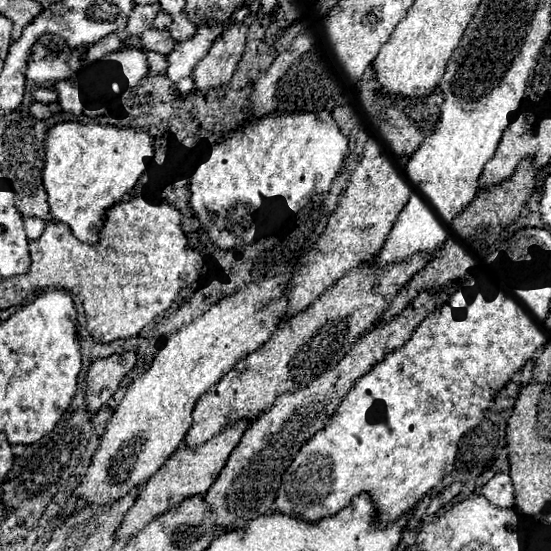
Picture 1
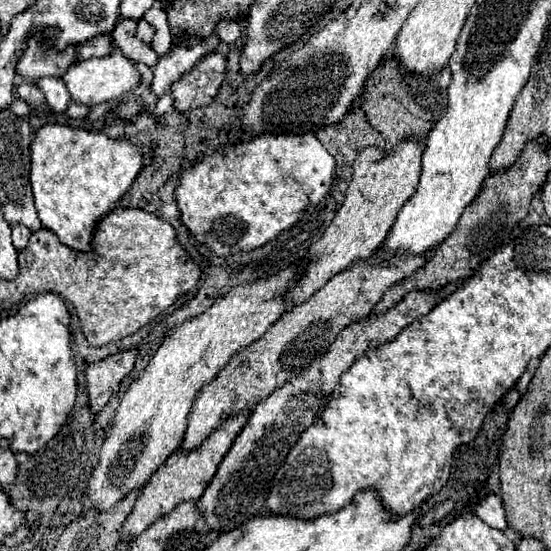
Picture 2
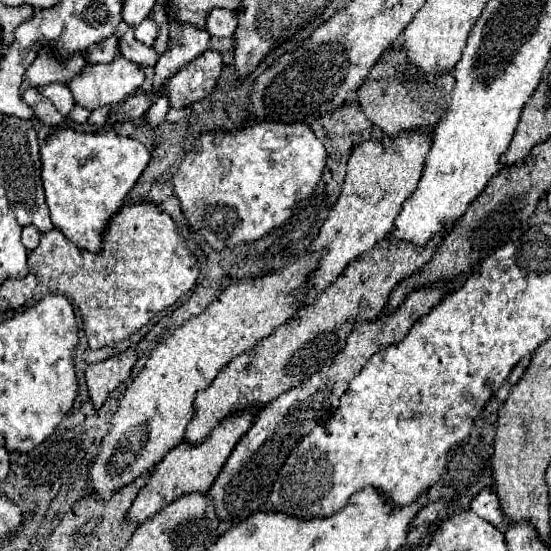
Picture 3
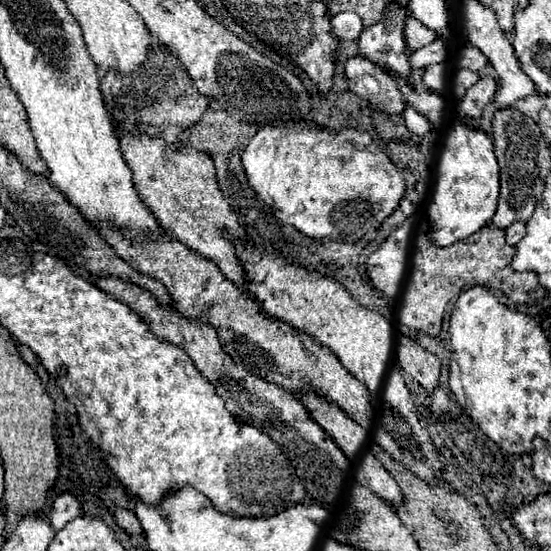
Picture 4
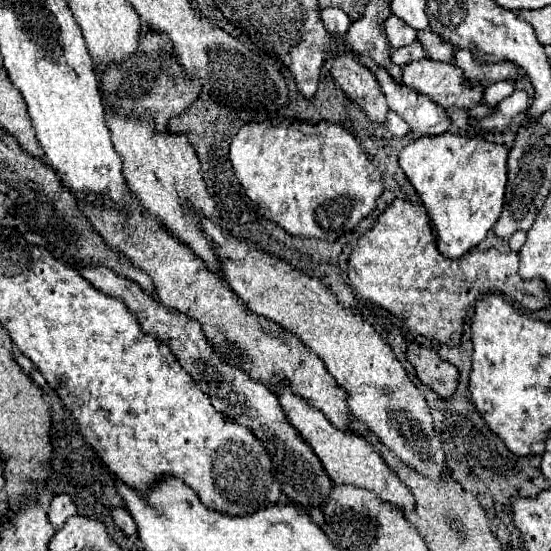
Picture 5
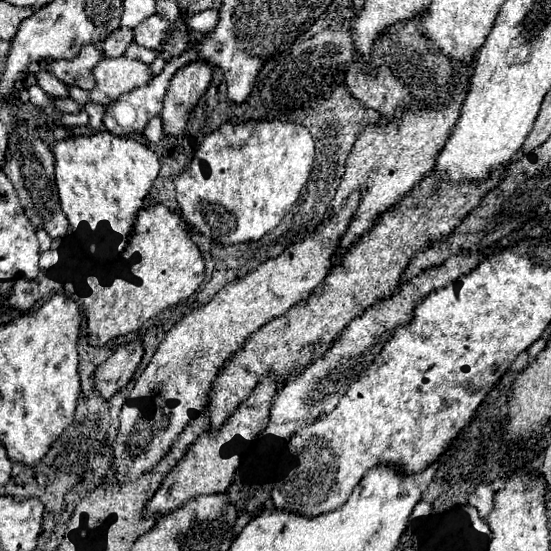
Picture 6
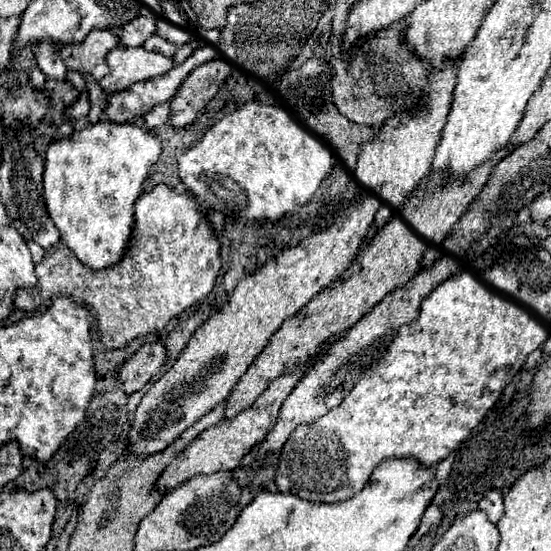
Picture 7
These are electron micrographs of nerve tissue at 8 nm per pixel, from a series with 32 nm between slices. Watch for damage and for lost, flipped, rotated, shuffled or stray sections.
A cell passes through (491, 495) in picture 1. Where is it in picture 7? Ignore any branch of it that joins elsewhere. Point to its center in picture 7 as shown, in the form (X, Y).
(493, 502)

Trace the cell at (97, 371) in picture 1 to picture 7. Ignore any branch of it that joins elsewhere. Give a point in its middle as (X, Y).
(147, 363)

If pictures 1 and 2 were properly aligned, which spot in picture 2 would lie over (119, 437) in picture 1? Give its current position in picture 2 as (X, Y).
(116, 444)

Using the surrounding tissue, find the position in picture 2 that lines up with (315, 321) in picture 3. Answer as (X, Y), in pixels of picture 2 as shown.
(310, 314)

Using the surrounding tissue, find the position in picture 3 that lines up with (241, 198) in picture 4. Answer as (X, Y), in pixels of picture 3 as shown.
(324, 194)

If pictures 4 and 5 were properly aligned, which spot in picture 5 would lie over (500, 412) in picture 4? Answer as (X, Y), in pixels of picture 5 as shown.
(517, 414)

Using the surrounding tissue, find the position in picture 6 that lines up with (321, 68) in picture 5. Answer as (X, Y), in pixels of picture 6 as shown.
(222, 69)

